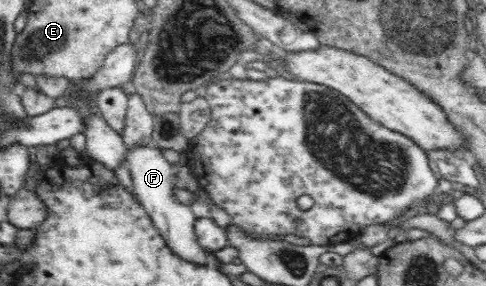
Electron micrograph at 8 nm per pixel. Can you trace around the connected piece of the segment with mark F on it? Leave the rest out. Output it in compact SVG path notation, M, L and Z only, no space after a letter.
M156 144L134 148L132 152L127 150L126 167L132 175L133 194L141 202L144 210L152 219L152 226L157 234L160 234L165 246L170 248L170 252L177 258L184 259L185 262L196 263L196 266L206 266L203 248L197 241L195 233L195 220L190 209L190 205L184 205L174 197L174 183L177 171L172 164L166 160L162 153L162 148Z

